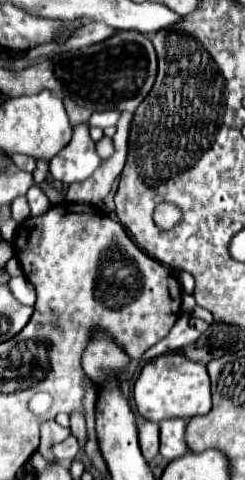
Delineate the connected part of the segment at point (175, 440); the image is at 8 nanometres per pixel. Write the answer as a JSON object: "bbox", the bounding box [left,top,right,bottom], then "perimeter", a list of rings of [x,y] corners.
{"bbox":[160,418,188,462],"perimeter":[[[170,418],[160,422],[160,454],[170,462],[188,452],[184,442],[186,422],[182,418]]]}

